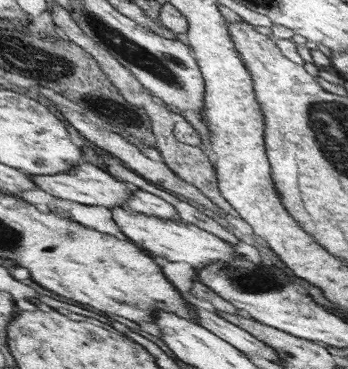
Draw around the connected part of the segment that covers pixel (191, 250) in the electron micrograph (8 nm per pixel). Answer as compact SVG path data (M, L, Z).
M122 206L111 207L111 214L120 231L127 235L134 244L142 245L146 250L165 257L171 262L189 263L195 271L213 264L217 261L230 261L239 258L241 255L234 252L227 242L219 237L200 229L182 220L167 220L156 216L149 216L143 213L128 213Z

